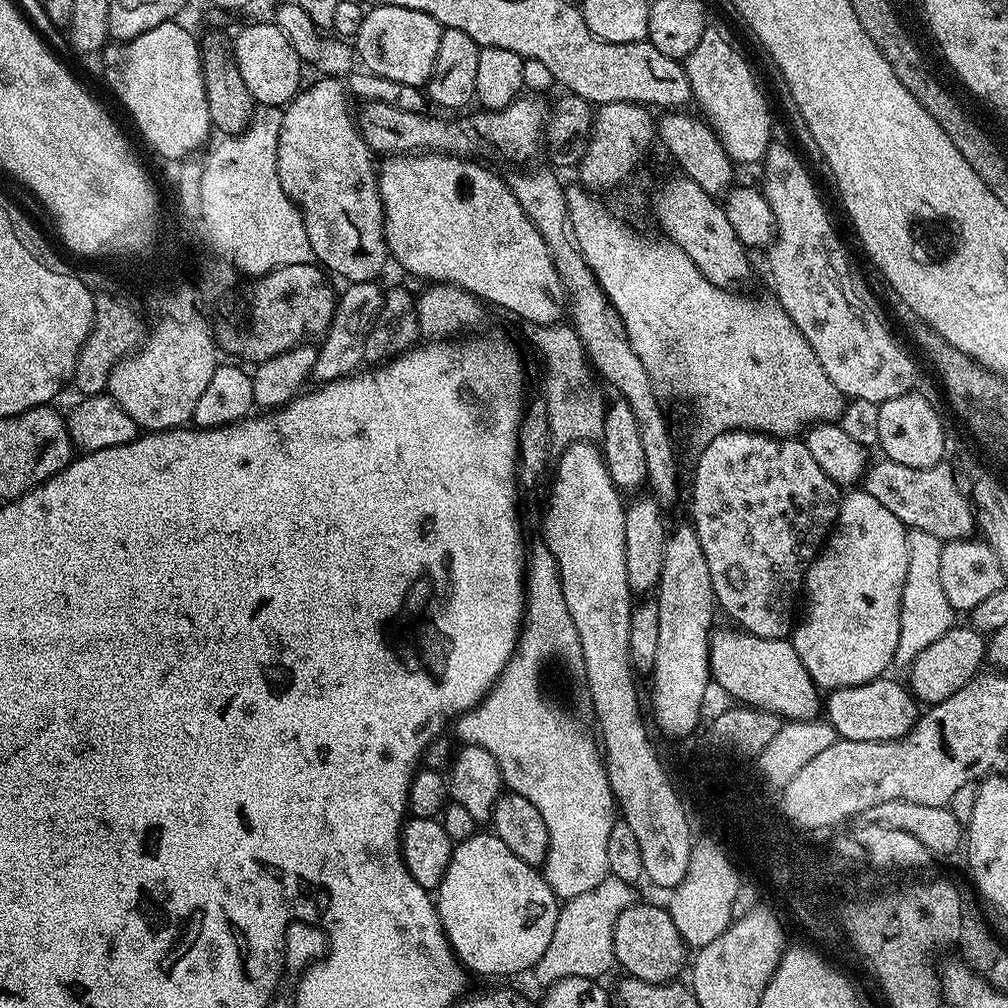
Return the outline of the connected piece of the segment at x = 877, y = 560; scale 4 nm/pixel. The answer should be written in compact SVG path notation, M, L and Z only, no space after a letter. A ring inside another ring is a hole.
M863 490L849 492L852 493L849 496L847 493L840 501L840 513L836 519L836 527L832 529L824 547L820 550L820 555L813 560L812 565L809 566L808 572L804 576L802 592L806 600L808 596L808 609L805 612L803 609L802 615L799 617L790 637L798 658L802 658L802 666L806 666L810 678L815 682L817 688L821 690L862 686L871 680L881 679L887 673L884 671L890 666L893 667L896 651L898 650L900 603L902 602L902 590L906 582L906 566L908 565L908 529L905 528L902 522L898 522L898 518L894 518L894 514L890 514L890 510L886 510L886 506L882 506L882 502L878 502L878 498L870 498L870 494Z

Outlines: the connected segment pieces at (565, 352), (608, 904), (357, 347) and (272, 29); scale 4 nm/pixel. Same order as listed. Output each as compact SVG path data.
M525 320L521 323L522 334L526 341L540 352L546 364L546 380L544 382L546 394L545 417L548 421L548 442L549 449L556 454L563 452L570 445L578 441L599 441L604 434L605 414L607 412L608 398L605 398L605 389L599 382L595 371L587 357L584 343L578 338L578 334L570 324L557 322L555 324L536 324Z
M608 875L606 879L594 886L592 890L586 890L583 894L578 894L577 898L565 901L560 908L558 922L555 923L554 936L550 940L550 945L546 946L546 951L542 958L532 969L538 983L544 988L549 988L558 981L570 977L590 977L601 979L603 975L612 967L615 967L616 955L613 954L613 928L618 920L619 914L628 909L630 905L637 901L638 896L633 885L622 882L621 879Z
M367 280L357 284L349 283L345 292L338 296L336 312L332 316L332 325L328 327L322 343L319 345L316 361L312 367L311 379L320 384L328 384L341 376L349 375L361 367L364 360L364 347L367 335L379 314L384 302L385 293L379 288L376 280Z
M276 23L252 24L249 28L242 29L234 36L234 47L238 70L242 70L242 82L246 82L246 90L250 90L257 105L284 106L296 97L302 87L302 61Z

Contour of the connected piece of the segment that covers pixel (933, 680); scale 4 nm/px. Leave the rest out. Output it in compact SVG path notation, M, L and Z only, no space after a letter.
M953 626L938 642L930 642L926 650L922 650L910 665L912 684L910 691L921 705L931 706L950 698L957 690L962 690L966 682L970 682L985 667L986 636L971 626Z

